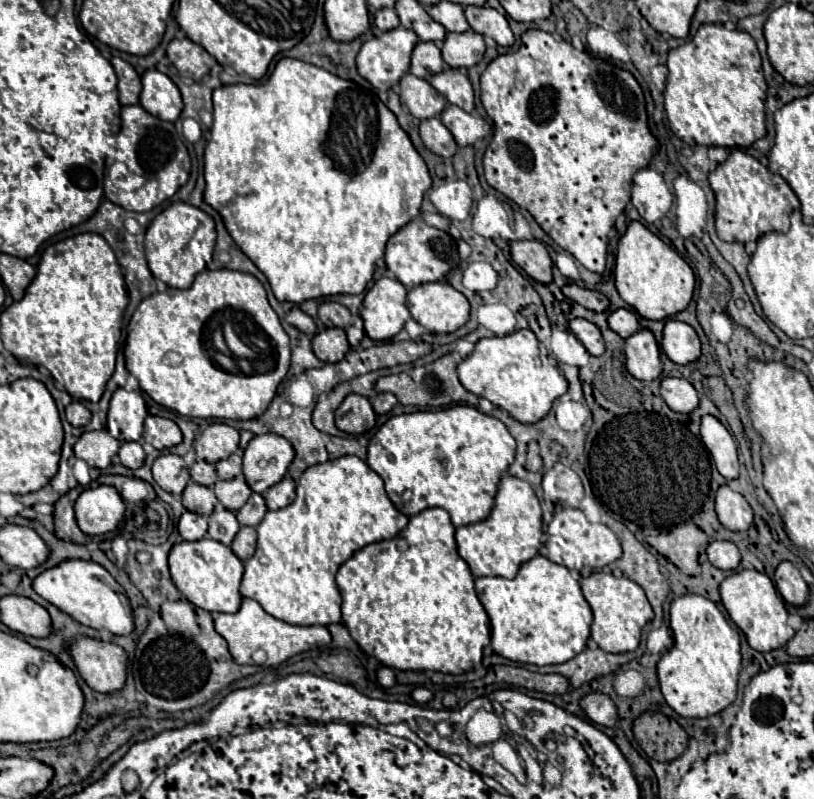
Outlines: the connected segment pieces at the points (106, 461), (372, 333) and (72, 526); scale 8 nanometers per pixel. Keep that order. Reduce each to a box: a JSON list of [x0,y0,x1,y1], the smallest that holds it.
[[75,429,119,469],[361,277,411,341],[55,485,87,543]]

